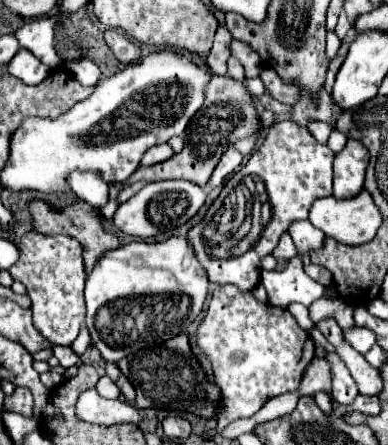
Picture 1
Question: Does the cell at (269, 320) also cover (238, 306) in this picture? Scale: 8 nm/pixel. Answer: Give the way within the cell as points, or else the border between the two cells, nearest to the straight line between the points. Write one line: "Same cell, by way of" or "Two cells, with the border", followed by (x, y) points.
Same cell, by way of (262, 312)

